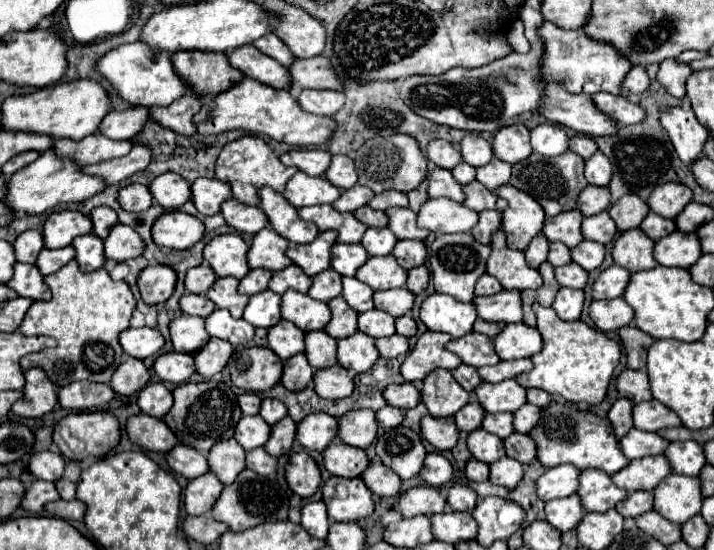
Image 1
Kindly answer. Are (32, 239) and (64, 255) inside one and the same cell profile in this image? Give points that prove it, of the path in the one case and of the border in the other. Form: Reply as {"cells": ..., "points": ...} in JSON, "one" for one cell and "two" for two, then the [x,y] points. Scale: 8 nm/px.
{"cells":"two","points":[[36,264],[37,258],[39,257],[41,250],[44,250],[45,247]]}

